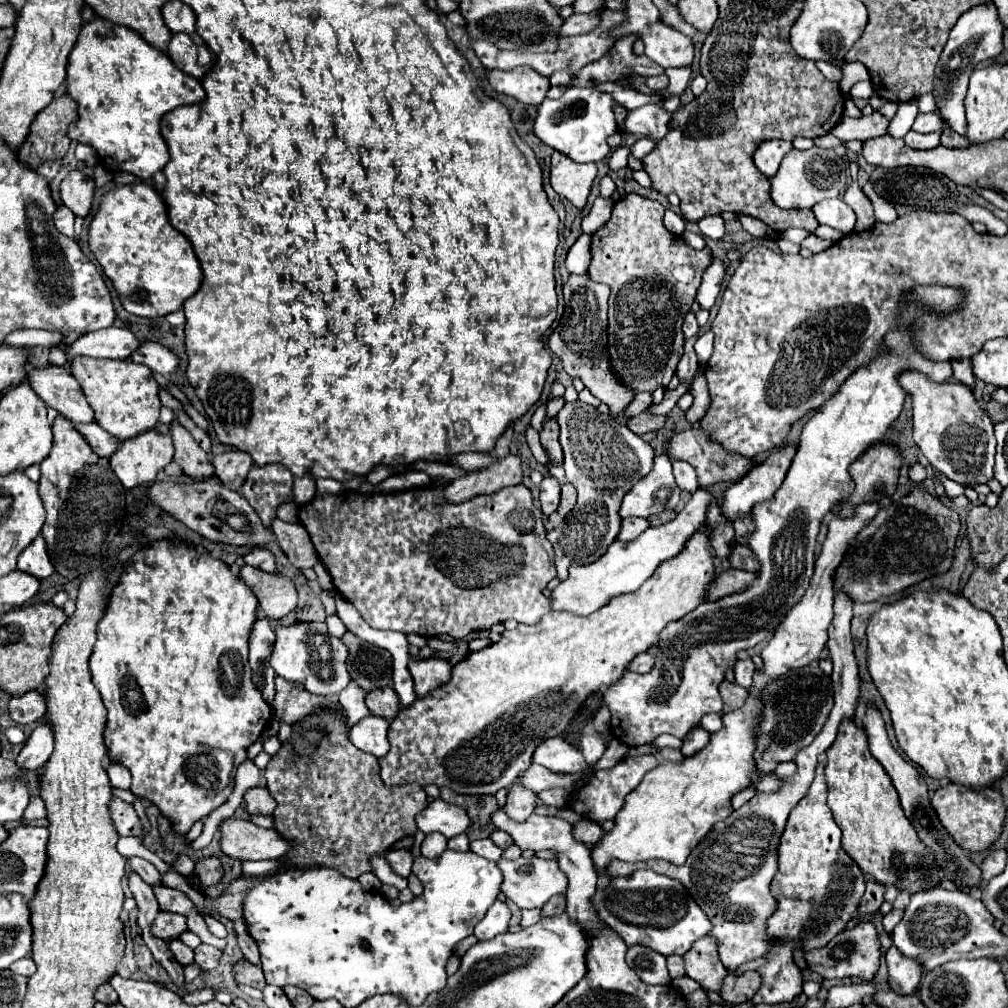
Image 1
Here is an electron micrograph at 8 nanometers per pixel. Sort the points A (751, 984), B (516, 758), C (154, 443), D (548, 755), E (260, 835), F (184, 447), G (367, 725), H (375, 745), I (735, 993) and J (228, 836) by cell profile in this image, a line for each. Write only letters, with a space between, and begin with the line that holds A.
A I
B
C
D
E J
F
G H

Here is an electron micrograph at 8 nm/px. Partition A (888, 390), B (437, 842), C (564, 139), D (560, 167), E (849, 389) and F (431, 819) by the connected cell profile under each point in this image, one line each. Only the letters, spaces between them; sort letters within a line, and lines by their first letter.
A E
B
C
D
F

